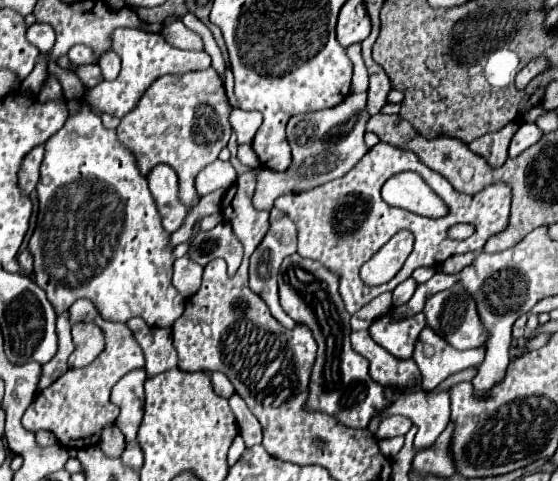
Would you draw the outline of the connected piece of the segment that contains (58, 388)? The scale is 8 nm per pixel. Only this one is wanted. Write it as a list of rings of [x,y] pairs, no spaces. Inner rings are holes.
[[[76,301],[70,307],[70,323],[74,321],[94,321],[106,333],[106,349],[92,361],[86,369],[68,369],[60,379],[56,379],[48,389],[44,389],[38,399],[32,401],[30,409],[26,409],[22,417],[22,425],[30,431],[46,429],[56,435],[60,445],[66,449],[82,449],[96,445],[100,441],[100,431],[104,425],[114,423],[118,417],[118,407],[110,401],[110,391],[119,379],[127,372],[144,366],[143,352],[126,327],[126,323],[106,321],[98,315],[98,309],[92,301]]]

